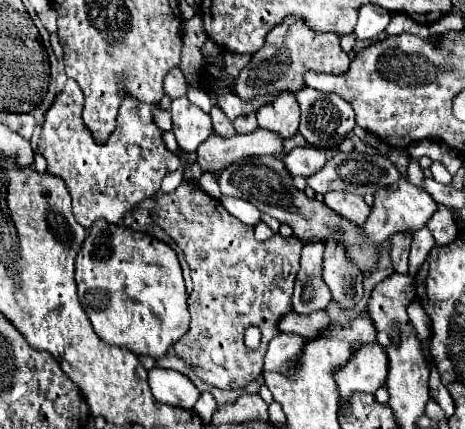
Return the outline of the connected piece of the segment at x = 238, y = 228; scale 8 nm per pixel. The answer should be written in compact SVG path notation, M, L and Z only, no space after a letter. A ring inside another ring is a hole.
M184 180L174 192L160 194L156 198L156 206L150 212L154 222L178 244L184 252L184 260L190 266L190 276L194 288L188 296L188 310L190 310L190 328L188 332L174 344L174 352L194 368L196 376L210 386L220 390L242 390L250 382L254 382L264 368L264 354L268 342L278 334L278 322L292 312L292 290L284 290L284 278L294 280L298 272L298 260L302 242L298 238L286 240L280 234L274 234L266 242L258 242L254 238L254 228L240 222L226 208L220 200L208 196L200 190L198 182ZM248 326L256 326L262 332L260 346L256 350L248 350L244 344L244 330Z

